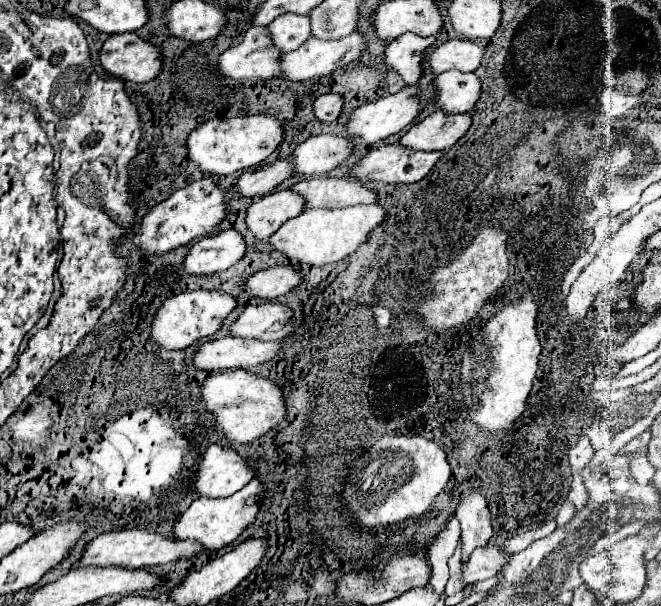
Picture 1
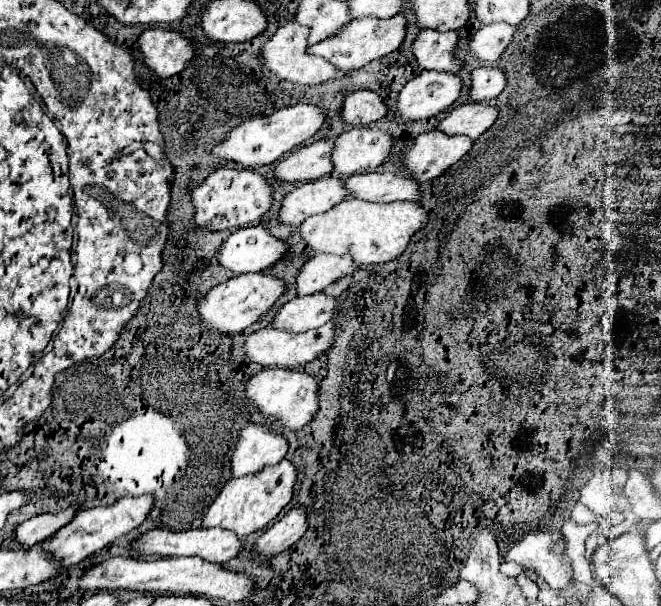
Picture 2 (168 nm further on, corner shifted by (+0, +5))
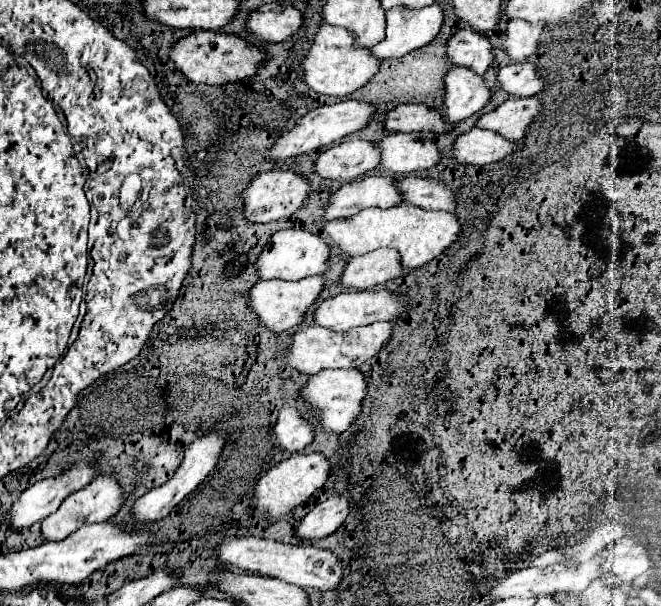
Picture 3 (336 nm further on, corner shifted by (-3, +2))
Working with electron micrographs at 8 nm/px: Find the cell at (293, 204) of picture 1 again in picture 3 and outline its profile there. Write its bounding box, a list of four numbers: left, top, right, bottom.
[323,176,401,220]

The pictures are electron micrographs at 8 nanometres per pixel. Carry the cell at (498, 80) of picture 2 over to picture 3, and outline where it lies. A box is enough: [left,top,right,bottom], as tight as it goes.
[497,64,545,96]

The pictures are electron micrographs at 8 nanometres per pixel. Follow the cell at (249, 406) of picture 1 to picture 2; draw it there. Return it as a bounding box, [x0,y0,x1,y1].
[246,369,320,431]

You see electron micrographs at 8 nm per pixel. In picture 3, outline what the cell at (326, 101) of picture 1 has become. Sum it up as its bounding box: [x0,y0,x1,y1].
[383,104,451,132]

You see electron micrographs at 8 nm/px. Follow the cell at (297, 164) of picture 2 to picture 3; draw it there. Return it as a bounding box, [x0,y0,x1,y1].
[313,140,379,180]

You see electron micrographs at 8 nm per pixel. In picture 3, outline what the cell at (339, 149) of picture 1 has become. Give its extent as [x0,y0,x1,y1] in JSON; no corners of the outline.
[375,132,441,176]

